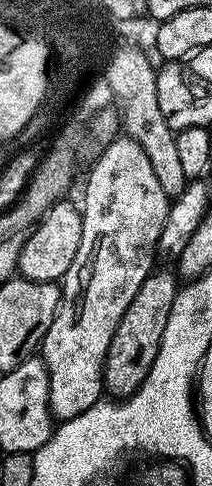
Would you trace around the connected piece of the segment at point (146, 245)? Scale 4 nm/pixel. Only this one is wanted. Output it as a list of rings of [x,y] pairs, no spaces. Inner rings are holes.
[[[117,136],[106,146],[109,147],[94,160],[89,170],[89,179],[85,182],[85,206],[80,207],[83,240],[79,240],[79,252],[75,252],[75,260],[71,260],[63,279],[61,307],[57,309],[55,320],[39,347],[39,356],[45,361],[49,377],[49,410],[58,423],[83,416],[87,408],[102,401],[111,336],[115,336],[115,328],[119,328],[119,320],[123,320],[127,304],[135,300],[139,284],[143,284],[155,269],[153,258],[158,257],[159,232],[163,232],[163,220],[167,220],[171,201],[147,161],[147,152],[143,152],[133,138]]]

